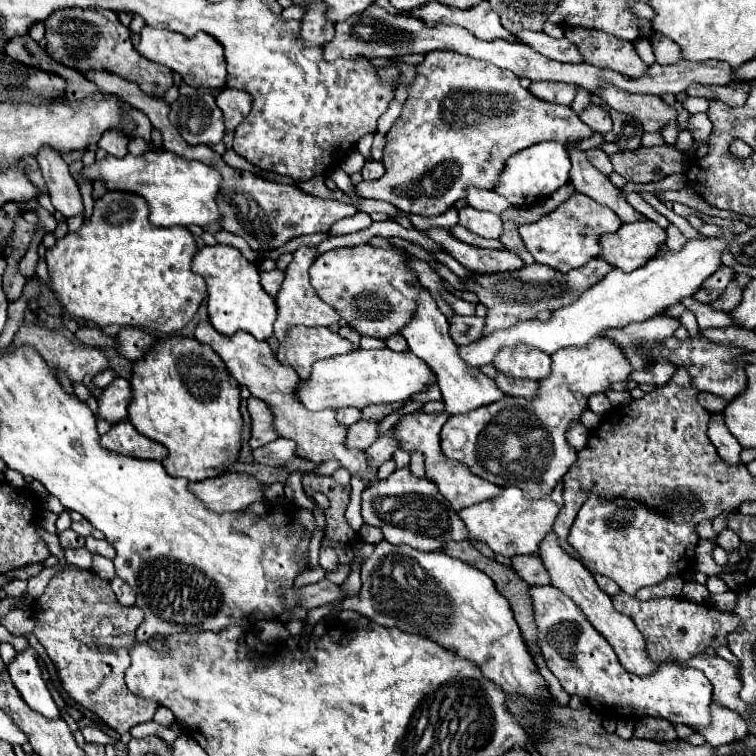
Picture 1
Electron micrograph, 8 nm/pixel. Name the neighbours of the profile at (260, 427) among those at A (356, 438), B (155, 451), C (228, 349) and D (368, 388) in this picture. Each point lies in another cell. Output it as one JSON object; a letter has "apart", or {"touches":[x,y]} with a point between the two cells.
{"A":"apart","B":"apart","C":{"touches":[271,413]},"D":"apart"}

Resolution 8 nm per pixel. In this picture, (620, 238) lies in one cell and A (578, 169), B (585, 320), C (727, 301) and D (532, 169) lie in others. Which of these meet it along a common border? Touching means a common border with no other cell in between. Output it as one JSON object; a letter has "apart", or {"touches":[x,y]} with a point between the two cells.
{"A":{"touches":[633,221]},"B":{"touches":[634,269]},"C":"apart","D":"apart"}

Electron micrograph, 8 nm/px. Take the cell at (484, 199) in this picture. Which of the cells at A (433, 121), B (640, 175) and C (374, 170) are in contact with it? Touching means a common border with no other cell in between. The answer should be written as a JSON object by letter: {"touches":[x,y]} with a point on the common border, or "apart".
{"A":{"touches":[476,187]},"B":"apart","C":"apart"}

